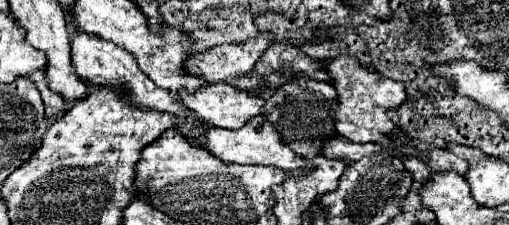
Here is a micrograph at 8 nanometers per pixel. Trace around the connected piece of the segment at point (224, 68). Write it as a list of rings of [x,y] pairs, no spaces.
[[[258,33],[256,39],[212,47],[192,55],[184,69],[192,75],[202,75],[210,83],[232,83],[236,77],[252,71],[254,61],[268,49],[272,37]]]

